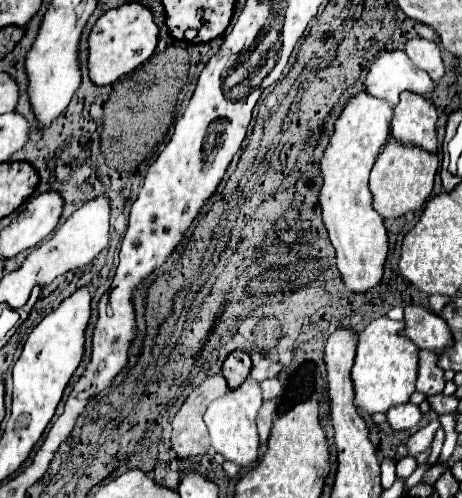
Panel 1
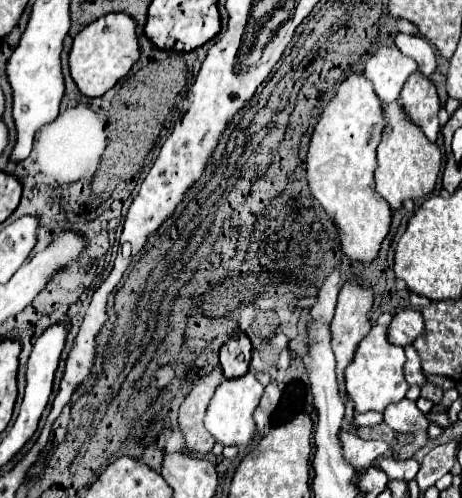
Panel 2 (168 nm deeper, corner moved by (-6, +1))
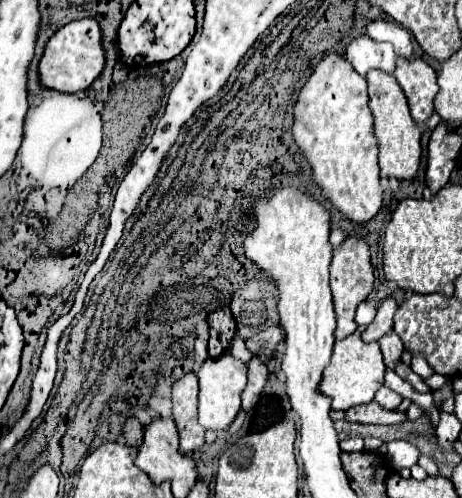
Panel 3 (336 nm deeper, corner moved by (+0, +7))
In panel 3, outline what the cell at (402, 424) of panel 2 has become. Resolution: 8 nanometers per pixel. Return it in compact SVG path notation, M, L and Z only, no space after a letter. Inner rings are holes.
M381 387L381 389L377 391L377 395L375 395L375 401L377 401L381 407L385 407L385 409L397 409L399 403L403 401L403 397L397 395L395 391L391 391L389 387Z

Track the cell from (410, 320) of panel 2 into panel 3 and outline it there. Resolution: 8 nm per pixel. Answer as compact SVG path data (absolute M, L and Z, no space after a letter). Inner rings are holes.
M393 297L385 299L383 305L379 307L379 311L377 311L377 317L373 319L373 323L363 331L363 339L365 341L377 341L385 333L389 333L393 329L395 311L397 311L397 301Z

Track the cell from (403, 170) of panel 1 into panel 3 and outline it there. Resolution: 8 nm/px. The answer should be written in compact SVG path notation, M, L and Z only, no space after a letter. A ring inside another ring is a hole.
M371 71L367 75L367 83L369 83L369 107L373 113L373 133L379 145L381 179L389 177L395 177L399 181L413 179L421 165L421 129L409 113L407 99L395 77L389 77L381 71Z

